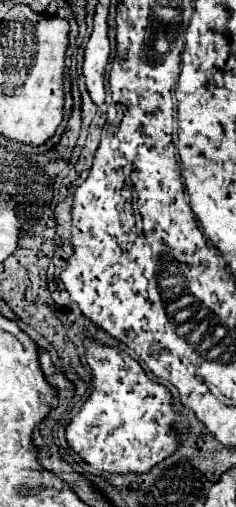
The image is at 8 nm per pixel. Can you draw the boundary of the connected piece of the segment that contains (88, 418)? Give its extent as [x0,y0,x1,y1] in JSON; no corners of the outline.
[65,339,177,473]

